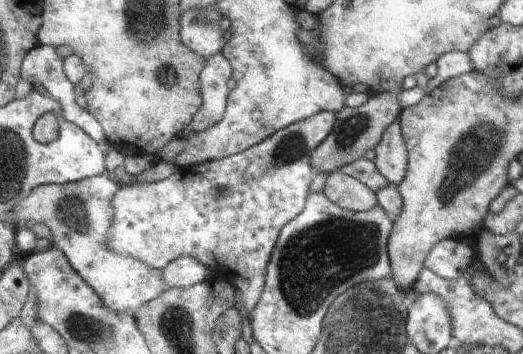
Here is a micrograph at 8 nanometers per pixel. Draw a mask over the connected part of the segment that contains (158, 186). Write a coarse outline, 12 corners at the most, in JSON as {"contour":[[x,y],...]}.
{"contour":[[320,111],[119,188],[108,246],[237,286],[251,325],[306,207]]}

